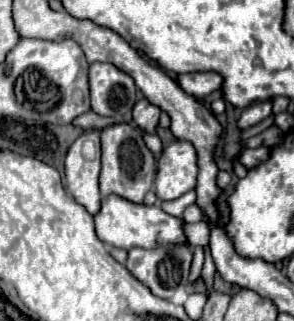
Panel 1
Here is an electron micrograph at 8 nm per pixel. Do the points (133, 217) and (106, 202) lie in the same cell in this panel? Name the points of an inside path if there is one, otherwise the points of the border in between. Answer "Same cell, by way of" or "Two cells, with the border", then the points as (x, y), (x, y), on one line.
Same cell, by way of (120, 207)

